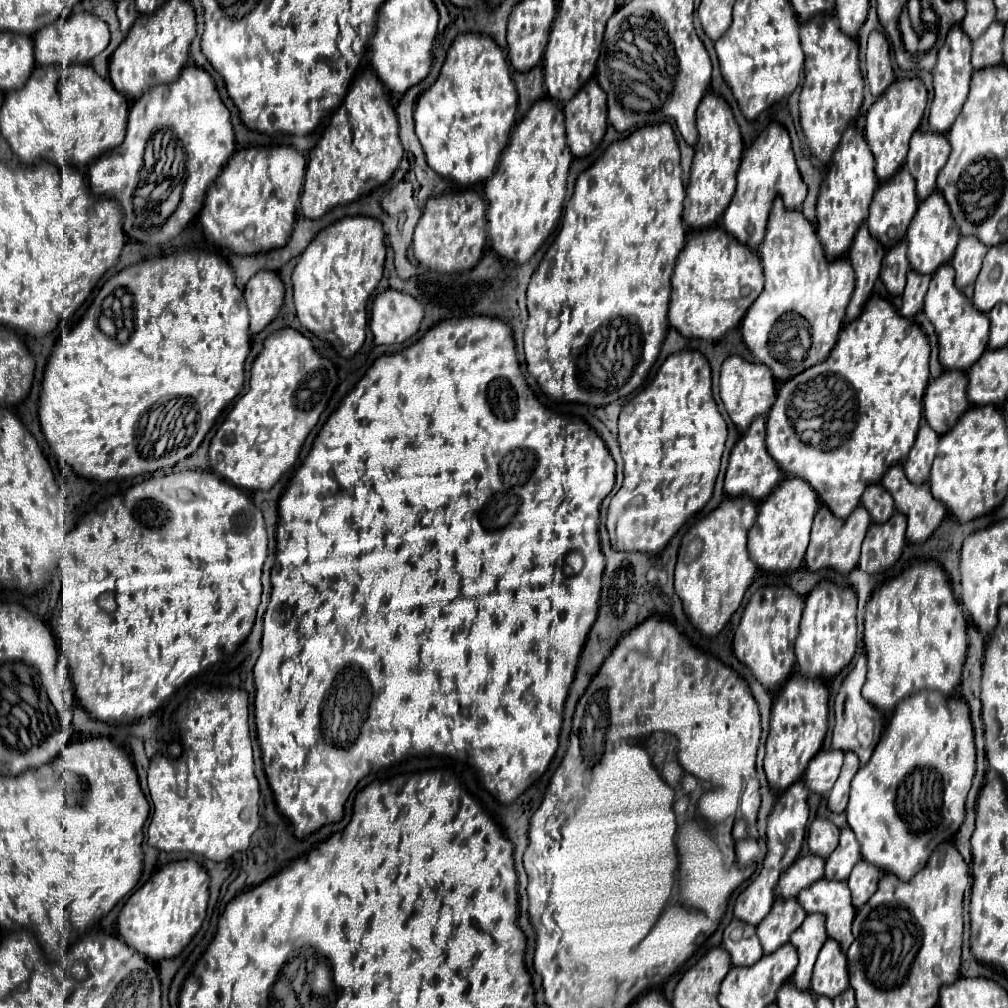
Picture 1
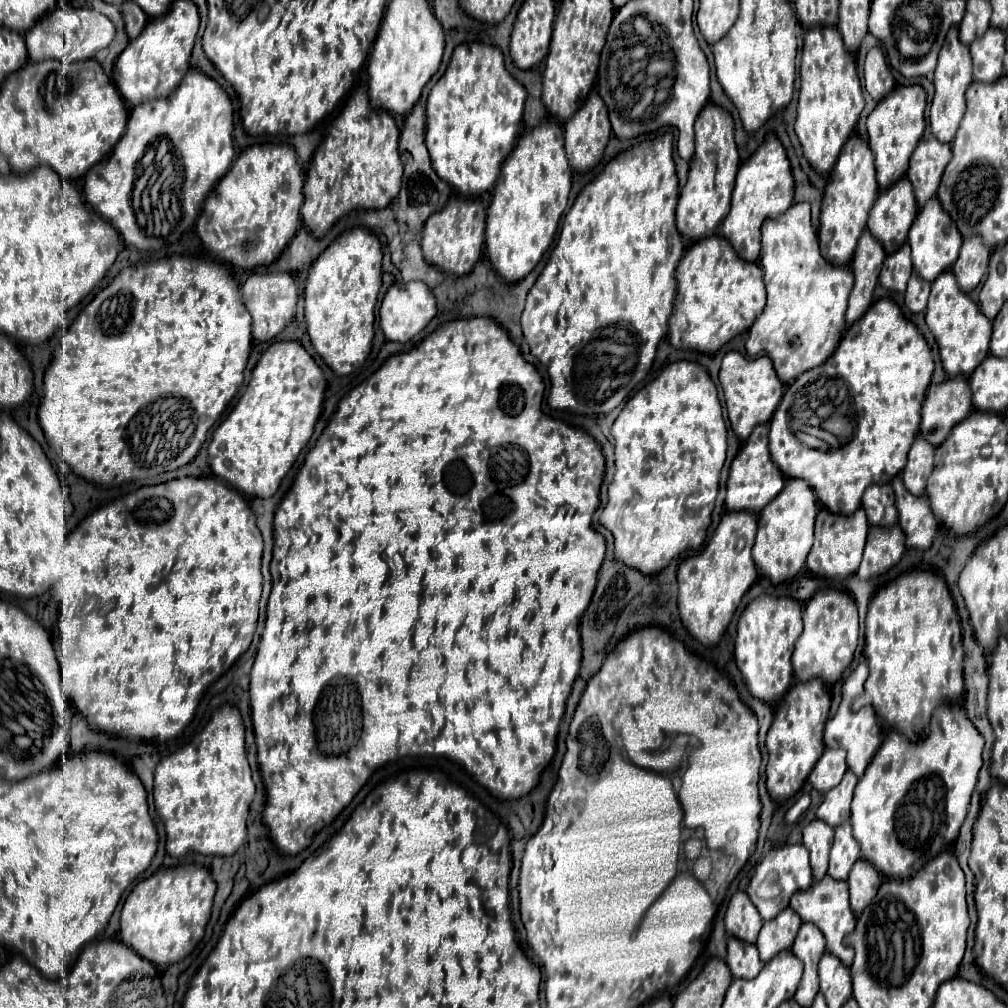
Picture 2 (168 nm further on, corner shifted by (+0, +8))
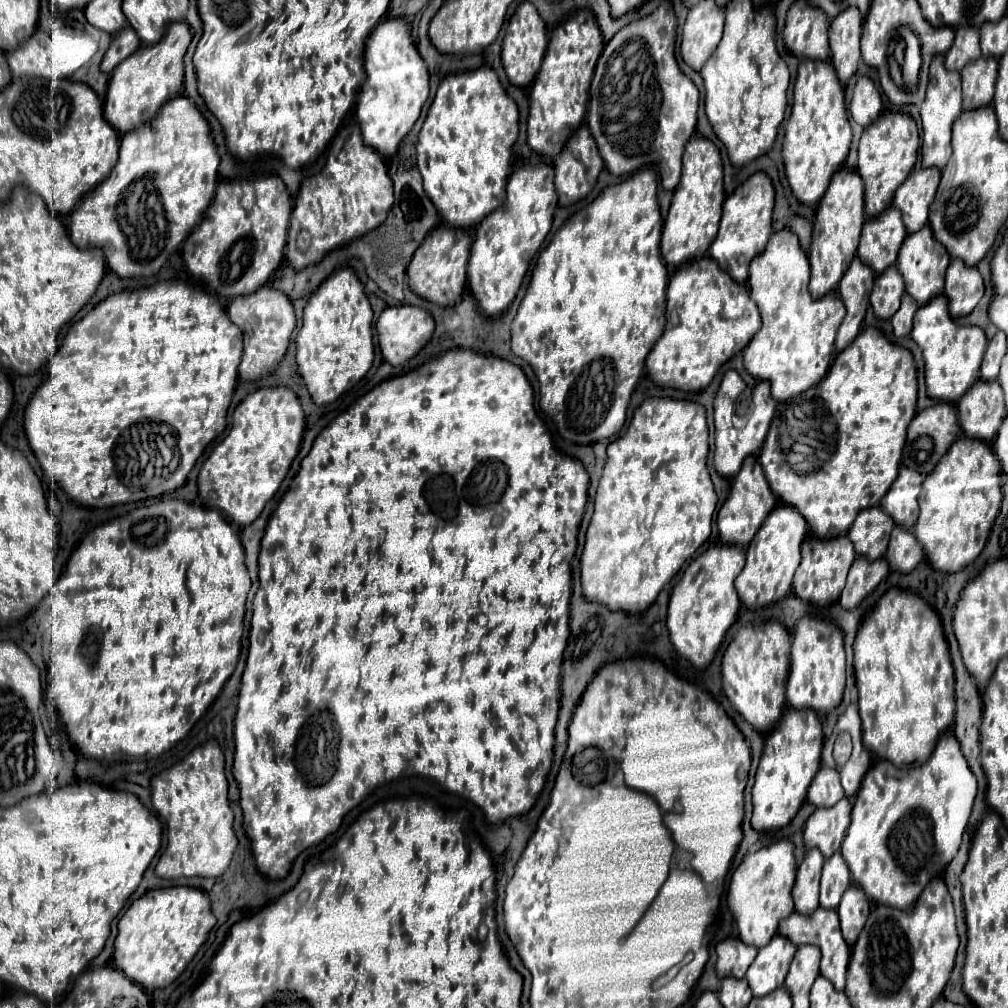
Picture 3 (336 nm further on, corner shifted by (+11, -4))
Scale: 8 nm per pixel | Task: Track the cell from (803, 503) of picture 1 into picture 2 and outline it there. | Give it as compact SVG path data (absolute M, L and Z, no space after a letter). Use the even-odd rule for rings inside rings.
M789 478L783 486L783 492L759 512L759 526L757 536L753 544L753 560L759 572L767 578L771 578L773 584L779 584L783 580L793 578L805 564L807 552L813 544L813 524L817 516L817 498L813 488L799 478Z

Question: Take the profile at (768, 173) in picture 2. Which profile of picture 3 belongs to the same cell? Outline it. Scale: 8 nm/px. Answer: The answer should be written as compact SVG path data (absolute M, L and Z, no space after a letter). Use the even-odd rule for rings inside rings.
M764 172L750 176L732 196L724 200L722 220L718 234L710 246L710 256L718 266L732 276L736 282L746 282L750 262L764 252L764 246L772 234L772 208L774 208L774 188L770 178Z

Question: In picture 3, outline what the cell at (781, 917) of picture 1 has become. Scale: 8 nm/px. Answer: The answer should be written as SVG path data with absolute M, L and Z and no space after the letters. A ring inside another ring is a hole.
M778 934L774 936L772 942L768 942L764 948L758 950L756 960L746 972L746 980L756 998L766 996L768 992L774 992L776 988L784 986L794 952L796 946Z

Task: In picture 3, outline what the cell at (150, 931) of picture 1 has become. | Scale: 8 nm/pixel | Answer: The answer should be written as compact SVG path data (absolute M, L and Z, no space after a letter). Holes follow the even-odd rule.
M188 886L150 890L132 902L118 922L114 966L146 990L166 988L184 972L214 924L216 918L210 910L210 898L202 890Z

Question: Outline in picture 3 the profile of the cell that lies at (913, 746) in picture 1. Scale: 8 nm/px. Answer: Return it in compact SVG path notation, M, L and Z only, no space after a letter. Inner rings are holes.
M952 732L940 736L936 752L932 752L930 760L922 766L902 770L886 760L876 762L860 784L860 792L852 808L852 822L842 842L842 856L850 868L854 884L864 890L868 900L910 912L926 884L940 876L956 856L962 834L970 820L974 798L976 776L968 768L968 762L960 752L960 744Z

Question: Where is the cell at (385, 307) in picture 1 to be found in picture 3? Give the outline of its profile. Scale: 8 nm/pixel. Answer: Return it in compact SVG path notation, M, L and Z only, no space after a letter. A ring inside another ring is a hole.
M388 306L376 330L384 360L392 366L402 366L430 342L434 320L426 310L416 306Z

